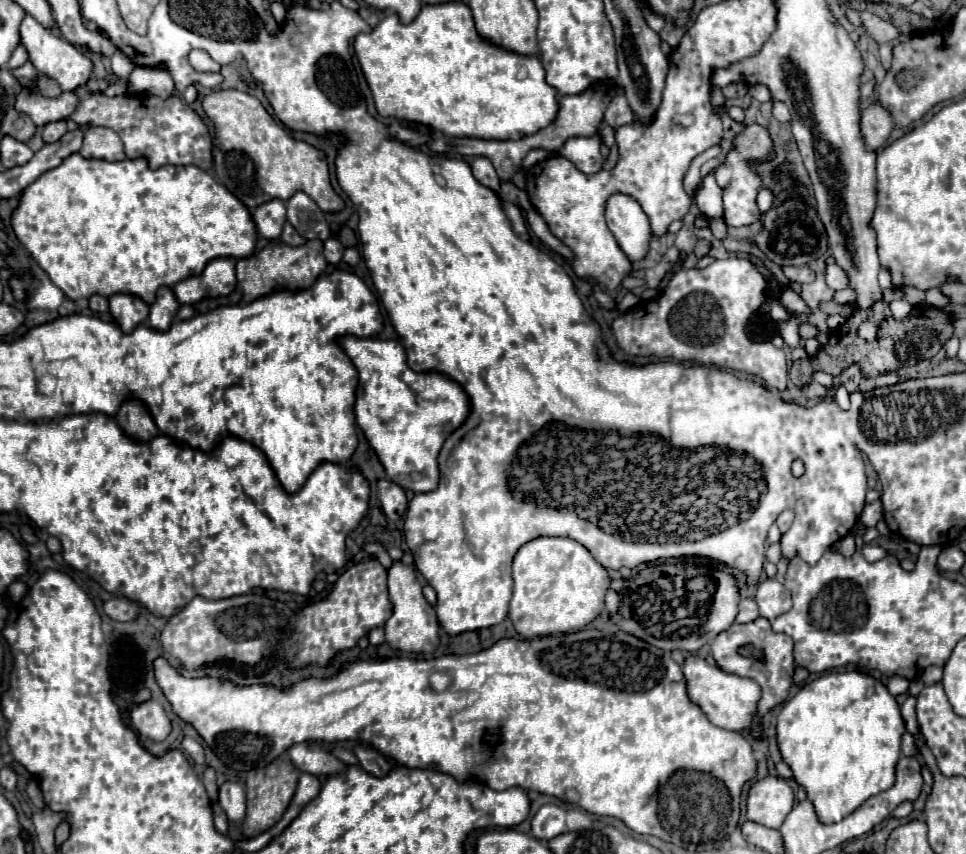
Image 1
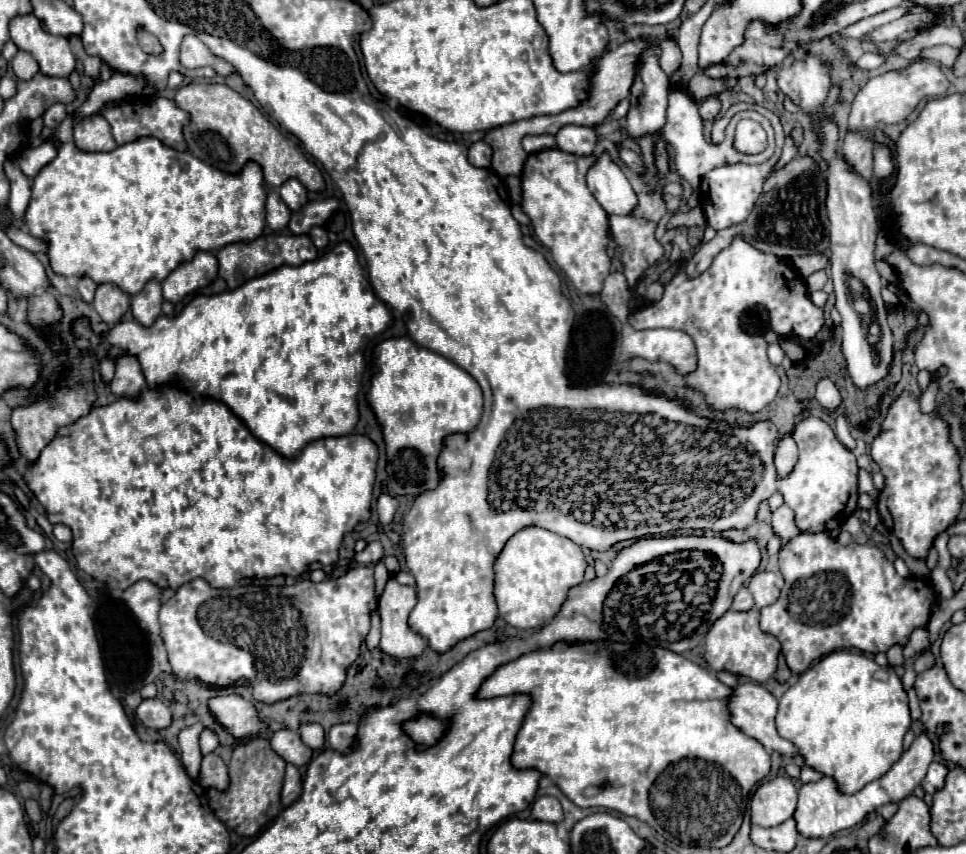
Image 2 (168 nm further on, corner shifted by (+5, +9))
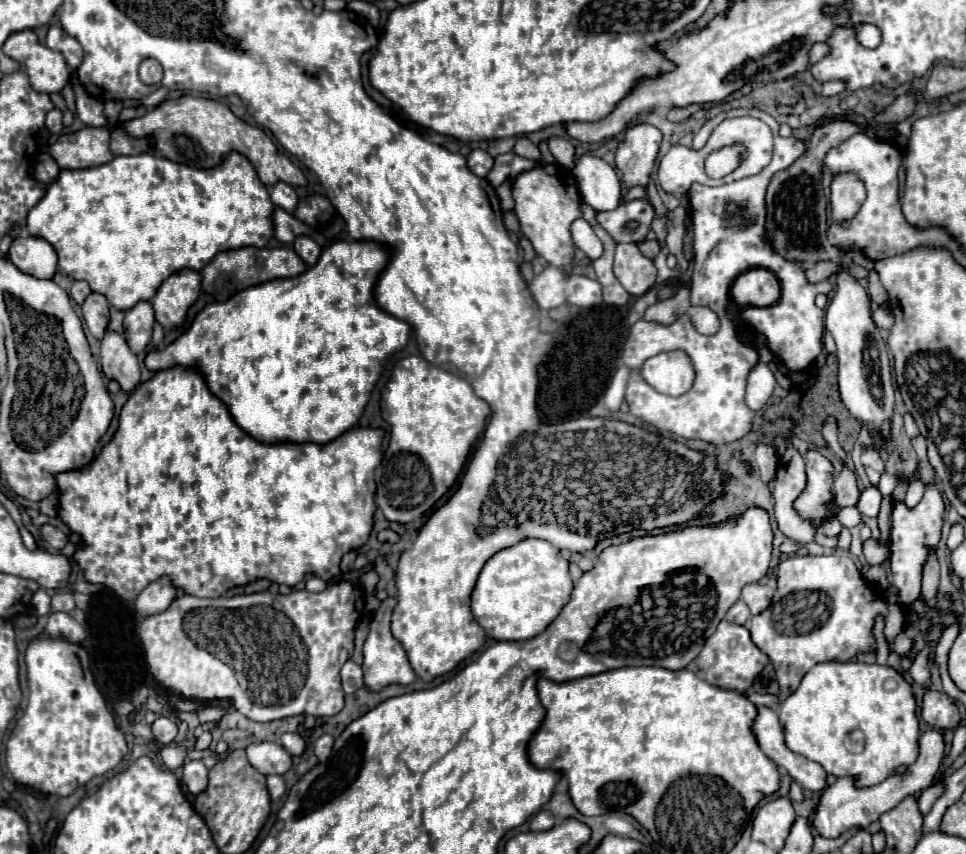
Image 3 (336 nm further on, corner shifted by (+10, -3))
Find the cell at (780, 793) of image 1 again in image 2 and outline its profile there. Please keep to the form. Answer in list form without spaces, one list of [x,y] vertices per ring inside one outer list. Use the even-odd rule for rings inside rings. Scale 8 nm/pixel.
[[[775,776],[753,792],[751,796],[751,822],[759,826],[777,826],[791,818],[797,804],[797,788],[791,778]]]

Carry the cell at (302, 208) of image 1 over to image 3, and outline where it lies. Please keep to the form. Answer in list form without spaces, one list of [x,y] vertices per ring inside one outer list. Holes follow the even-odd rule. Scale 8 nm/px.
[[[276,182],[274,186],[270,186],[270,198],[274,202],[274,206],[286,210],[286,212],[294,212],[296,208],[296,202],[298,202],[298,196],[296,196],[296,190],[286,184],[286,182]]]

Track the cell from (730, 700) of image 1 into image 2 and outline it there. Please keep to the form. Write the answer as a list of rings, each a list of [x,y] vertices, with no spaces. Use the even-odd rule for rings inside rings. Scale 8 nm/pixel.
[[[739,680],[739,684],[731,688],[731,696],[727,700],[727,708],[729,708],[729,716],[731,716],[733,726],[737,726],[743,734],[759,740],[769,752],[775,750],[775,752],[787,754],[787,756],[795,756],[797,754],[797,748],[789,740],[785,740],[785,738],[781,738],[777,734],[777,726],[775,726],[777,700],[761,684],[755,684],[751,680]]]

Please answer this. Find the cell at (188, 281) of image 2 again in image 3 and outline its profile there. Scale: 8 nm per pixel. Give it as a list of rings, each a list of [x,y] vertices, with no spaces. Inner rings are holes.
[[[184,268],[174,272],[160,284],[152,306],[156,312],[156,320],[162,324],[164,330],[178,328],[186,322],[188,308],[200,296],[200,282],[202,278],[198,276],[198,272]]]

